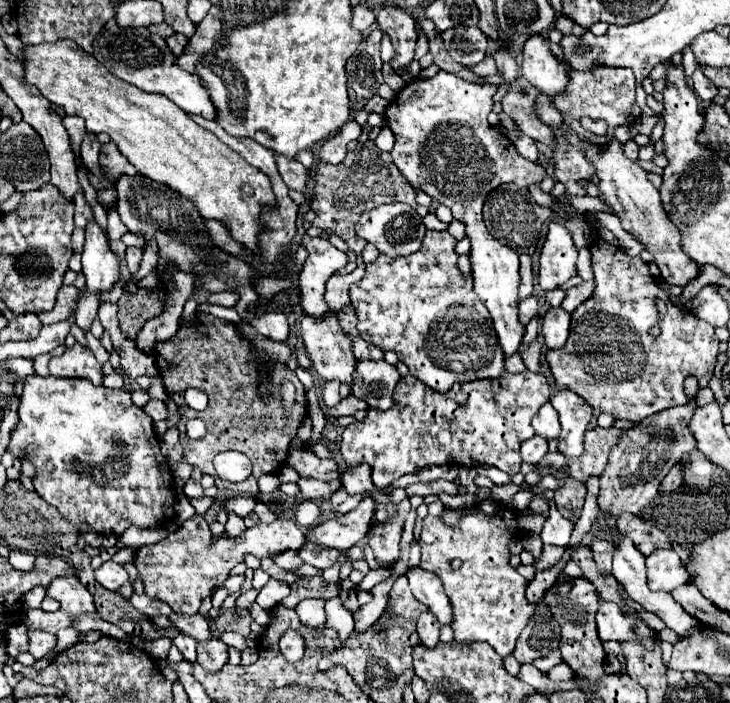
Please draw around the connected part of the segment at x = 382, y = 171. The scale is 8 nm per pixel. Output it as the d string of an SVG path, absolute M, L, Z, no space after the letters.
M373 141L359 143L355 151L349 151L347 159L339 165L329 165L319 161L315 165L313 181L315 181L315 187L311 197L311 209L317 215L313 221L313 227L339 235L353 253L361 253L363 247L367 245L365 240L355 235L355 229L353 229L363 209L373 209L381 203L391 203L391 201L401 201L411 207L417 207L413 187L405 181L405 177L401 177L401 173L397 173L397 167L393 165L391 155L377 149Z

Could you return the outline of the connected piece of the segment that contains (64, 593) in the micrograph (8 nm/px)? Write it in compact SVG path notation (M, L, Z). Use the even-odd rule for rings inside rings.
M75 575L57 577L49 585L47 595L61 603L61 609L49 615L51 631L59 631L61 627L71 627L73 621L83 613L95 613L93 597L89 595L89 591L81 585L81 581Z

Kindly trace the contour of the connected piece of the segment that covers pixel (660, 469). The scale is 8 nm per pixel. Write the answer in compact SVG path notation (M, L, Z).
M689 407L665 409L641 421L637 427L629 429L627 437L611 449L609 463L601 475L599 491L599 507L605 509L605 513L609 513L609 523L615 523L621 513L639 515L641 509L645 509L653 501L659 483L679 461L679 457L695 449L695 437L687 427L691 413L693 409Z

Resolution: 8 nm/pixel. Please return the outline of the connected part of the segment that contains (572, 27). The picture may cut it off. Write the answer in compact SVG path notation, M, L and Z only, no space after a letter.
M559 17L557 21L555 21L555 25L553 25L557 31L561 31L561 33L573 33L573 35L581 35L581 33L585 33L585 29L581 27L581 25L577 25L575 21L569 21L567 17Z

